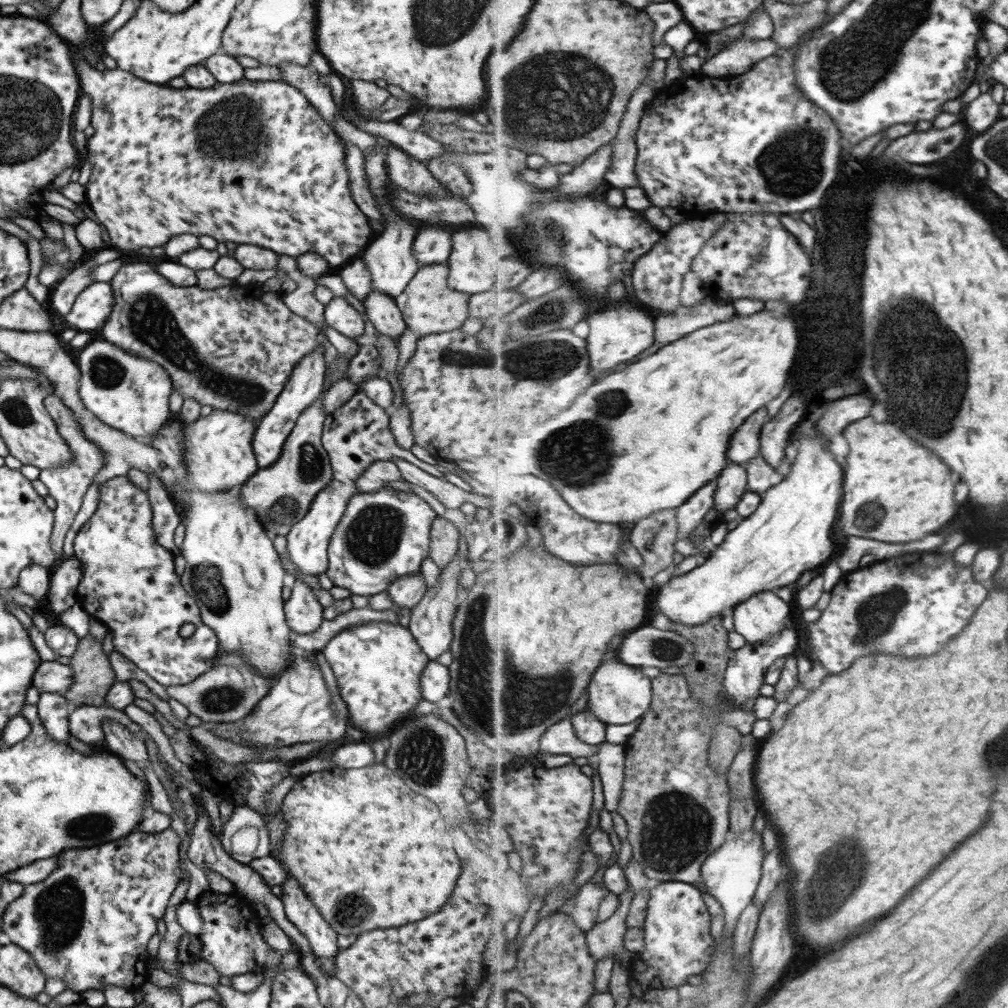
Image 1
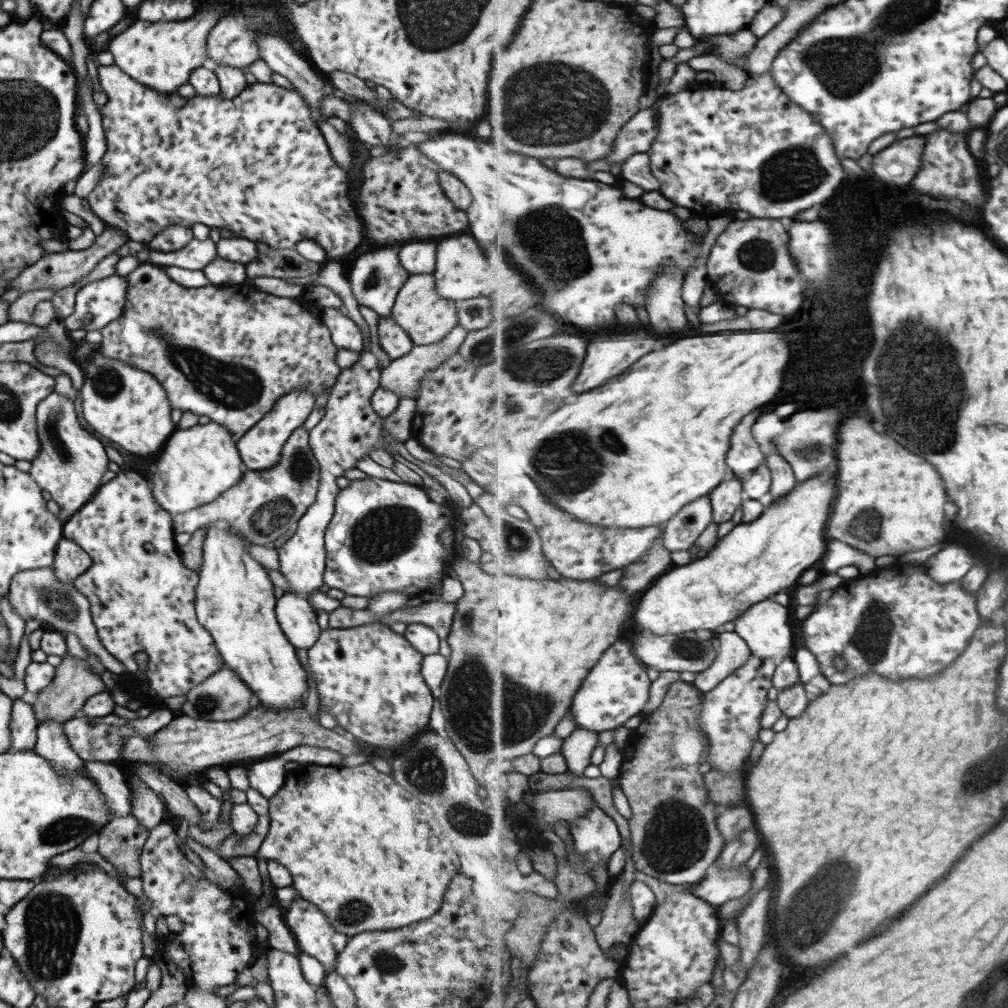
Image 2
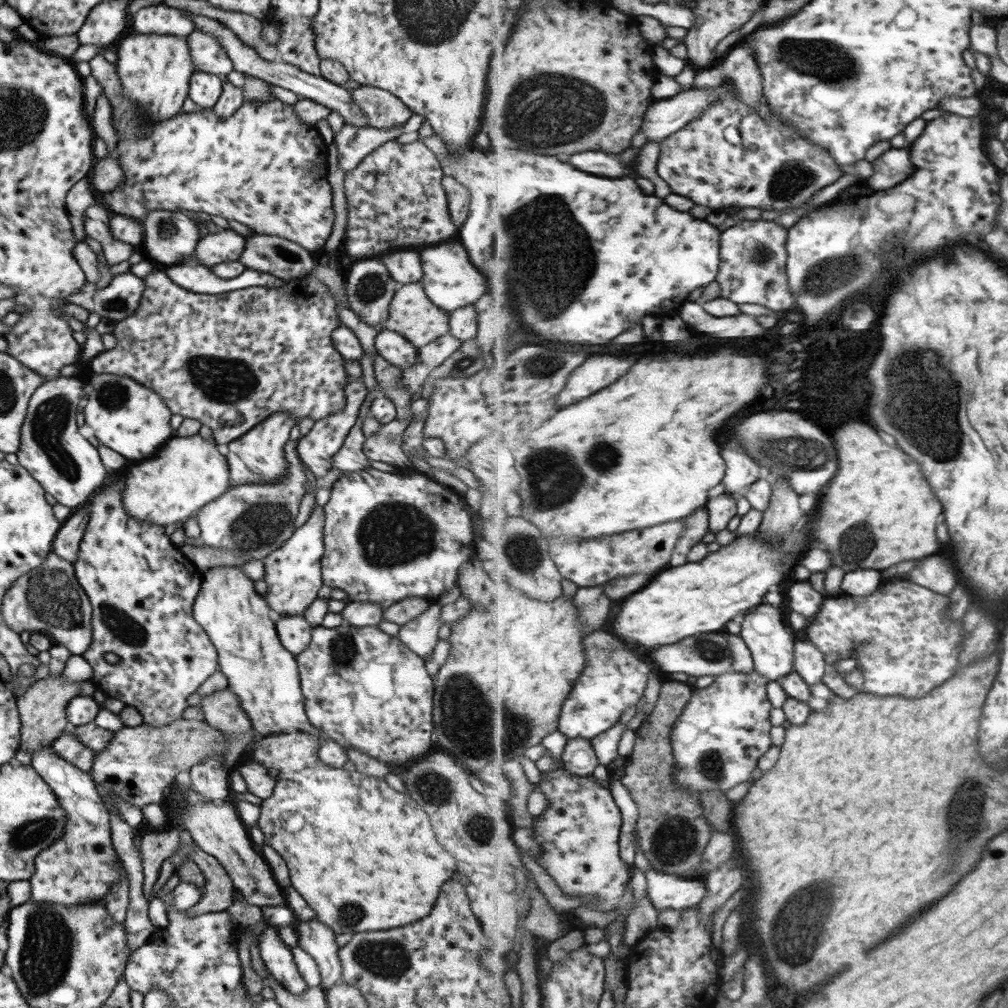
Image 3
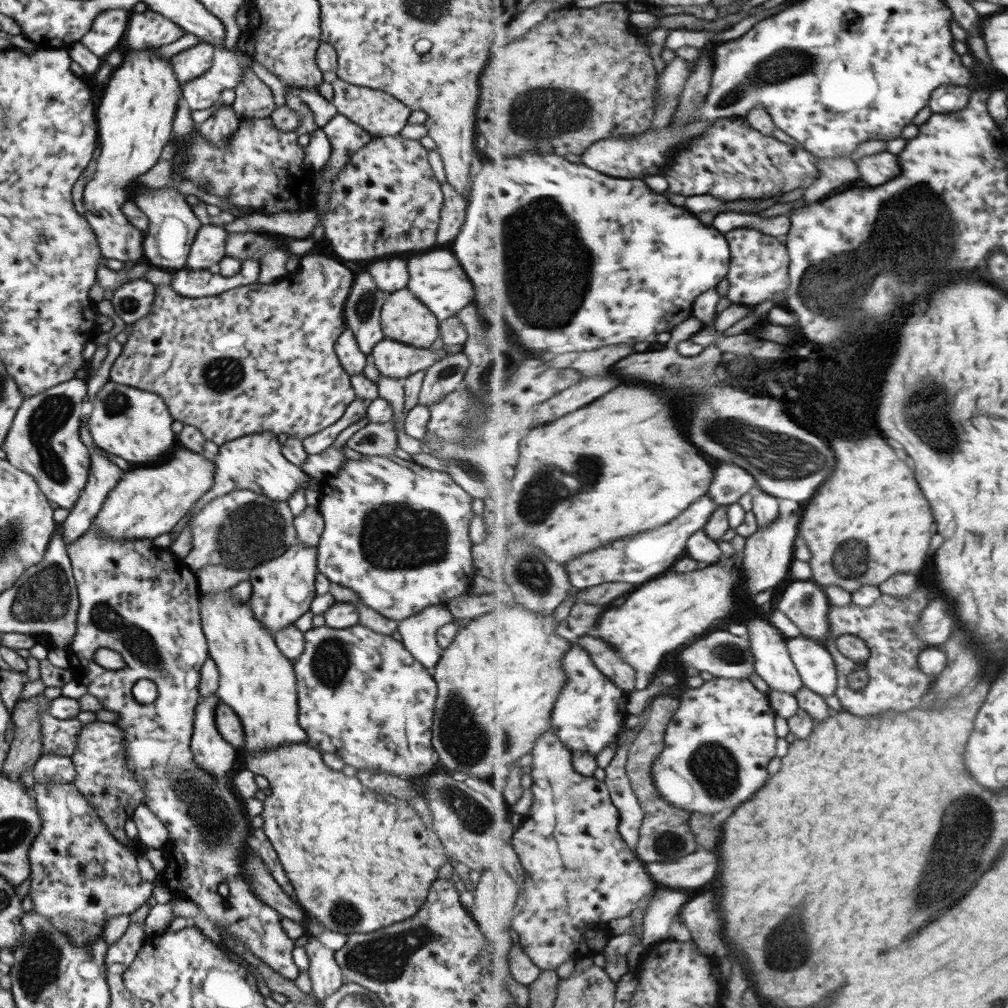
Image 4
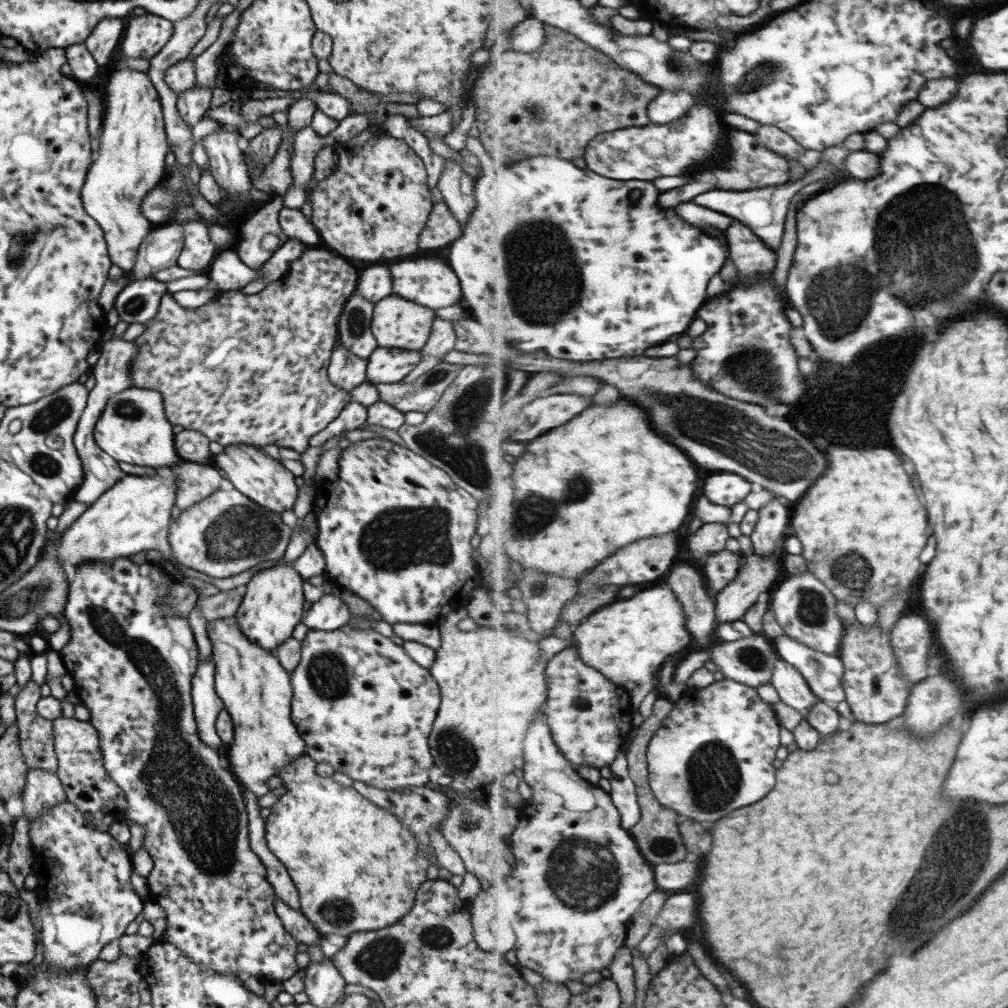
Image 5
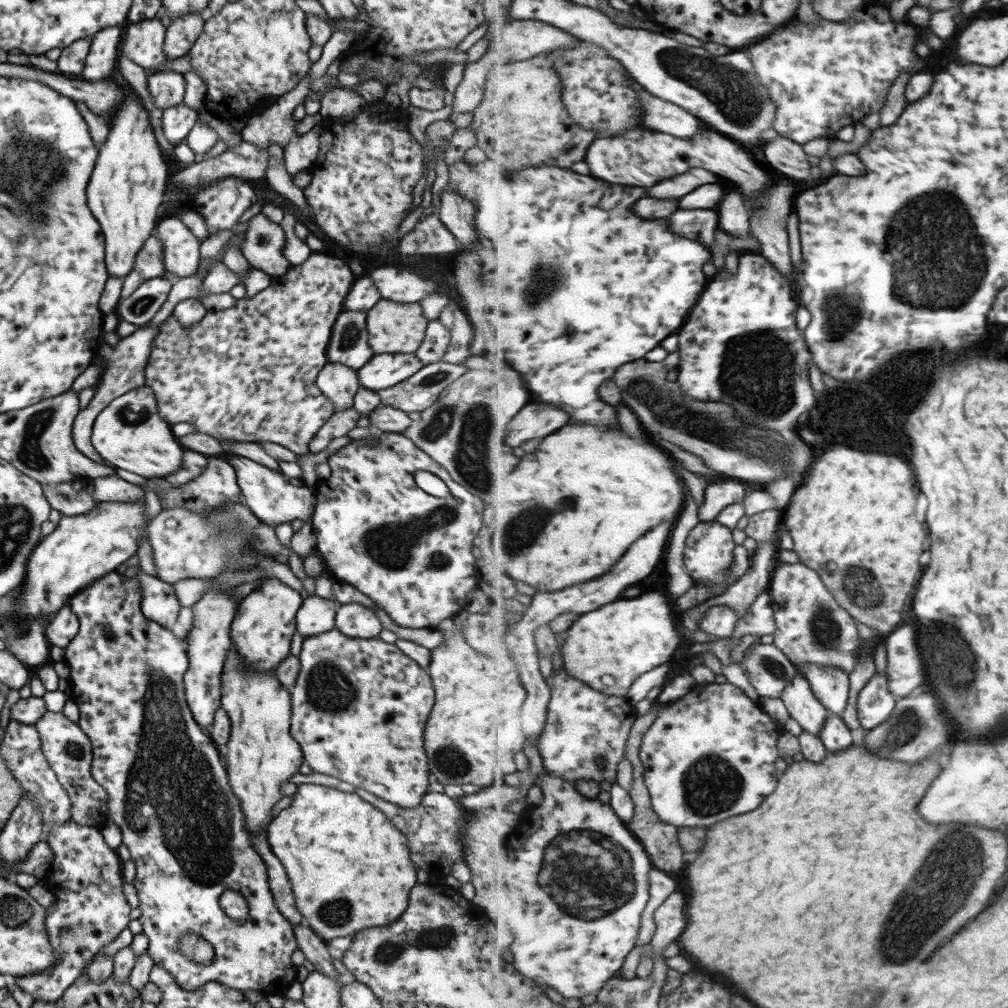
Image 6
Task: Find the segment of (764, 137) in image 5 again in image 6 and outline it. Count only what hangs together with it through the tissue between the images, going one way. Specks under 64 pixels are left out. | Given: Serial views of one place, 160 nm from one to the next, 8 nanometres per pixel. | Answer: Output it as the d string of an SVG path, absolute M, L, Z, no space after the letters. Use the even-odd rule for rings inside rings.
M778 137L771 142L766 142L763 148L765 152L761 156L762 161L766 166L773 164L767 167L773 168L774 174L777 168L793 178L811 178L813 168L809 164L809 156L805 154L802 144L786 137Z

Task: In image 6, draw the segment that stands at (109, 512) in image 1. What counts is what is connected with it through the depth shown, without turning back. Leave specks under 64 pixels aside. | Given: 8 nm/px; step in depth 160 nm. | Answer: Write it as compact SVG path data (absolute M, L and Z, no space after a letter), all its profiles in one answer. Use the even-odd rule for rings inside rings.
M115 570L108 572L90 582L83 589L79 589L75 594L68 598L68 605L71 613L78 621L78 631L76 635L67 643L64 649L63 661L69 668L68 681L70 682L69 699L73 700L78 706L79 719L77 724L90 740L92 748L92 761L90 764L90 776L105 790L107 796L106 821L113 822L121 831L121 842L127 847L130 858L135 862L135 878L131 884L137 891L139 899L138 906L141 915L138 921L142 926L142 933L147 937L147 953L155 965L161 965L173 978L173 982L181 989L192 991L198 989L207 982L219 982L230 989L238 990L243 994L245 990L258 990L261 994L275 994L284 996L291 983L295 982L296 967L292 964L292 953L298 950L292 926L290 922L277 910L274 905L271 891L267 884L266 868L262 858L253 850L249 834L244 827L244 814L241 812L240 802L233 794L228 783L228 776L223 765L223 760L213 744L212 740L193 719L184 697L183 673L188 667L186 649L183 648L184 639L177 638L170 629L163 628L153 621L146 620L140 610L142 592L137 577L123 578L123 575ZM225 890L237 891L246 900L247 916L243 921L236 921L229 918L219 906L219 895ZM192 932L202 940L207 941L213 948L213 960L207 965L195 964L193 960L181 956L175 948L178 948L180 936Z

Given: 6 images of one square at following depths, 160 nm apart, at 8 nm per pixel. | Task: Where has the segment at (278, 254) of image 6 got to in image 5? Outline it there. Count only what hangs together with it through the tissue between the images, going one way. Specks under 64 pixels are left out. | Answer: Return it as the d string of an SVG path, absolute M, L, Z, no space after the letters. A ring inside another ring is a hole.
M282 195L273 196L272 200L257 204L255 213L246 219L245 223L241 226L240 231L237 233L238 239L234 249L238 254L239 260L243 264L246 264L248 268L251 268L251 270L261 269L263 264L265 264L272 255L272 251L275 248L278 249L287 239L278 225L278 212L281 210L281 207ZM265 234L275 234L275 236L277 236L278 243L272 250L265 250L261 247L261 238L263 238Z

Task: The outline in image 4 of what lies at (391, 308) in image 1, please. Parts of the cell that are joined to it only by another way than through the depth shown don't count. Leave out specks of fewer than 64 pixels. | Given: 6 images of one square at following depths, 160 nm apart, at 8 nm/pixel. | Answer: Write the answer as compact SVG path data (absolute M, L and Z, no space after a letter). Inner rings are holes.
M383 338L373 345L368 359L375 365L377 374L387 378L405 378L447 355L451 354L442 349L431 351Z

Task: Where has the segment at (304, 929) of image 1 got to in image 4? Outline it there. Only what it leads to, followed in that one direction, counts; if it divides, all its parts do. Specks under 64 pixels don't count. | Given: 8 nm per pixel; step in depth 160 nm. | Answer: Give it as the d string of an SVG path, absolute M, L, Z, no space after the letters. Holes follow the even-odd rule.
M309 935L308 941L302 947L308 958L310 994L320 1003L344 984L341 969L335 963L333 950L323 947L317 938Z

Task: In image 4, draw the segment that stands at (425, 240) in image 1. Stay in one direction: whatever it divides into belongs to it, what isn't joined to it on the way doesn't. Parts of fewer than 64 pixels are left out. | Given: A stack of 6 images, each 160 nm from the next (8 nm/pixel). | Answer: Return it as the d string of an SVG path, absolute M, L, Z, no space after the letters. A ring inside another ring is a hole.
M399 258L369 264L367 272L371 274L377 288L385 293L405 287L409 279L406 260L399 260Z

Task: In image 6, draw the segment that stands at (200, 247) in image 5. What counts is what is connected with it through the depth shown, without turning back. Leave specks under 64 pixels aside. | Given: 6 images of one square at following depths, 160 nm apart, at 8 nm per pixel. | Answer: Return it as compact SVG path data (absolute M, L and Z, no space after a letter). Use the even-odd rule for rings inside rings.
M175 216L159 219L153 234L162 242L163 270L179 278L193 275L197 270L201 242Z

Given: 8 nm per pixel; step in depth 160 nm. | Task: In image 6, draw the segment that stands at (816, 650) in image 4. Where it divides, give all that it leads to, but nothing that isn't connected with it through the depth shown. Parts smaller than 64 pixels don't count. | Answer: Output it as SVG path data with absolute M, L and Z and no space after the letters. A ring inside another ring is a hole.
M761 592L757 600L751 604L749 614L737 621L735 632L729 636L728 641L740 638L745 634L775 635L778 626L774 620L774 610L771 607L771 598L767 592ZM805 665L803 668L797 666L801 673L803 673L810 684L812 685L813 692L817 698L828 707L831 713L836 715L843 714L843 709L847 708L849 704L849 673L846 670L841 670L836 666L819 666L819 665Z

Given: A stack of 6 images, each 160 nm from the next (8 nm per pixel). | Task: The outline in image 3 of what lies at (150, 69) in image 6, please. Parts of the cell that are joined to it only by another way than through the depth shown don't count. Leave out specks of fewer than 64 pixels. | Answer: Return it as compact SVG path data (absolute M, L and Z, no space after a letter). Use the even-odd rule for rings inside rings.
M159 3L137 10L129 22L133 34L159 34L159 36L187 37L193 31L193 22L185 13Z

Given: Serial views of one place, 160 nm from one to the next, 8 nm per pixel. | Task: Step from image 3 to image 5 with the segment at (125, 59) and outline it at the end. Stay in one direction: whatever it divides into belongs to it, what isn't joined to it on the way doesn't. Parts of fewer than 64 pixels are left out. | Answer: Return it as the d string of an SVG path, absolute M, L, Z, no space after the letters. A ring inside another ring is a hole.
M113 72L105 89L97 158L87 167L80 199L84 211L103 231L110 262L127 275L135 264L138 246L154 227L140 213L140 202L167 175L163 158L168 144L159 97L145 72Z

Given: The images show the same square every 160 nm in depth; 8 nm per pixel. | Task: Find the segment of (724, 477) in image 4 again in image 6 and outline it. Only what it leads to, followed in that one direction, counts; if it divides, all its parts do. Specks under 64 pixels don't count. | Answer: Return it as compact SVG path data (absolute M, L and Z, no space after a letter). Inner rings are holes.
M725 480L706 486L704 502L699 508L700 520L715 521L717 516L731 506L743 503L747 496L747 486L741 480Z

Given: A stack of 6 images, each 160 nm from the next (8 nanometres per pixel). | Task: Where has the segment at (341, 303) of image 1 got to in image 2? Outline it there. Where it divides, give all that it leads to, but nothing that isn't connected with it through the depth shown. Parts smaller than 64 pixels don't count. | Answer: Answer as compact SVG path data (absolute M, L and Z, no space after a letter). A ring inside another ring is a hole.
M320 308L319 317L329 329L330 339L337 349L361 351L360 328L351 320L344 308Z

